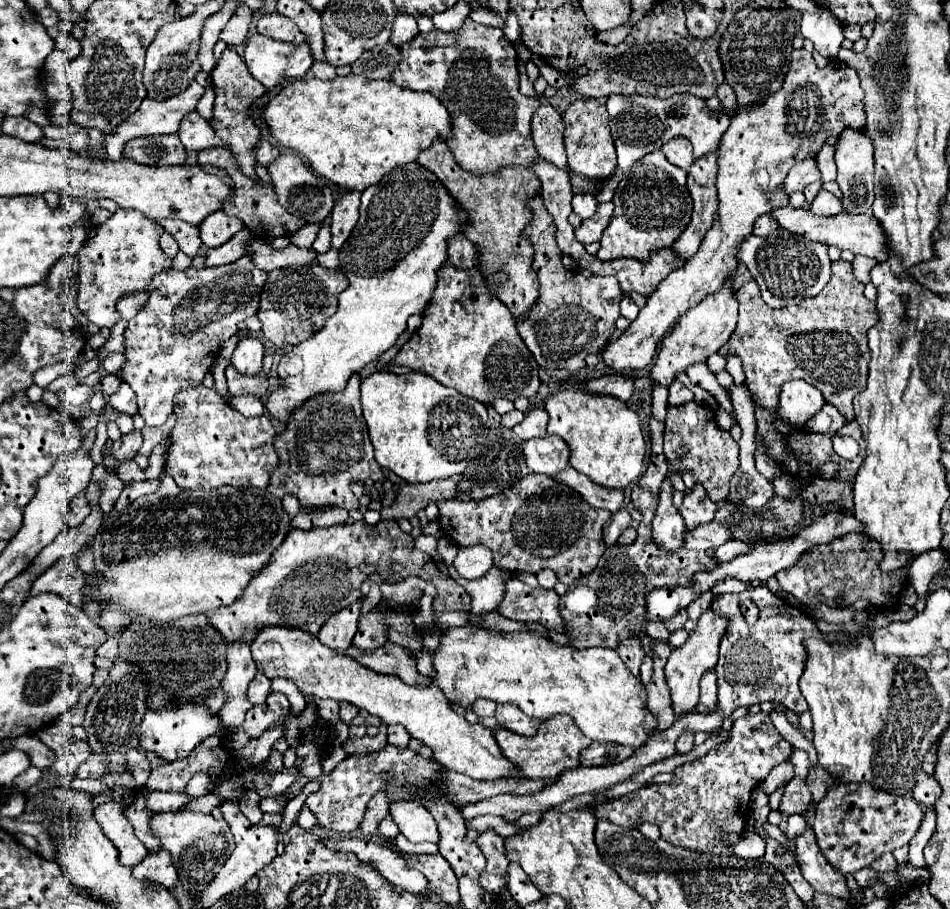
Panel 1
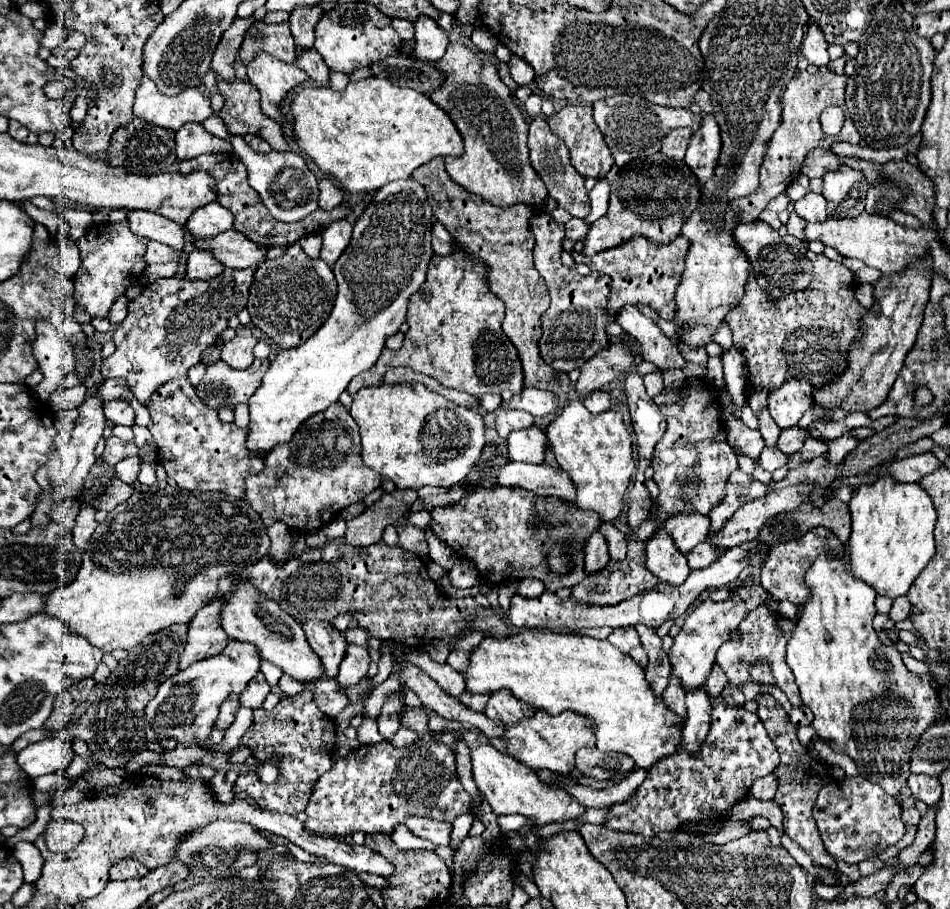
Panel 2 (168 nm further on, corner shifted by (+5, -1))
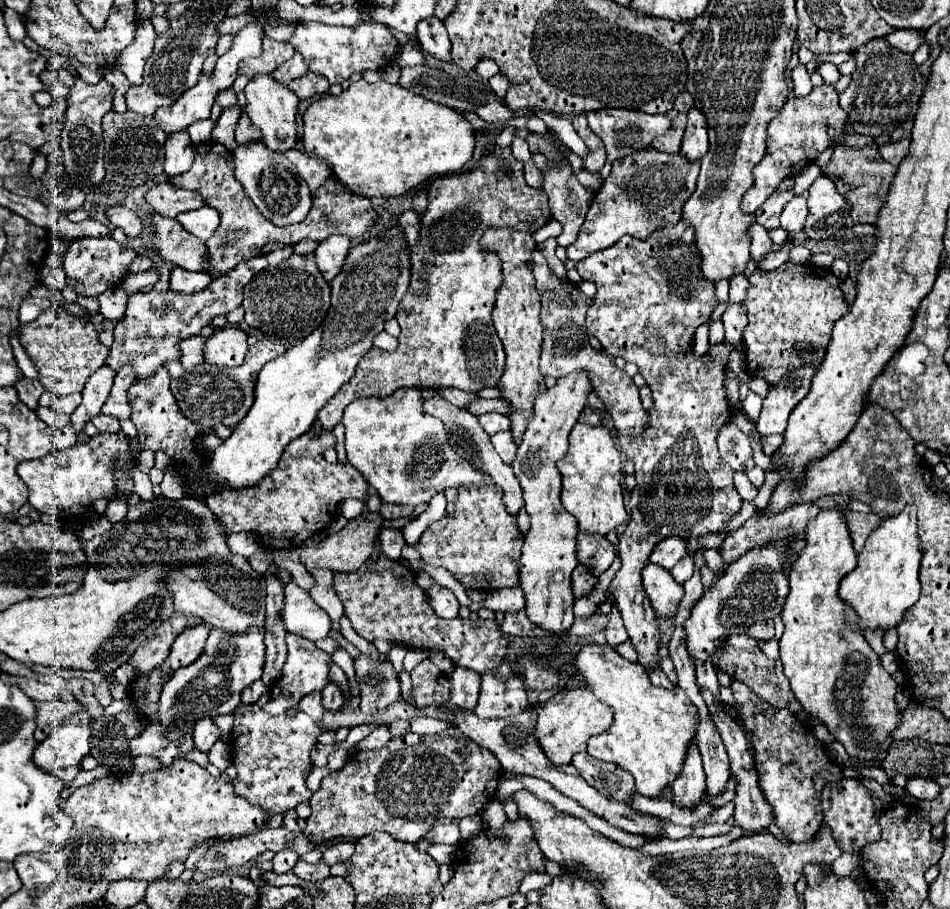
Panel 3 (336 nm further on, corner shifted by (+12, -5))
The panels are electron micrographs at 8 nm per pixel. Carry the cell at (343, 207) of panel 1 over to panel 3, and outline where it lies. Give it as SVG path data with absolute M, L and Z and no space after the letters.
M330 236L316 248L316 264L324 274L326 282L332 282L344 268L350 250L350 240L346 236Z

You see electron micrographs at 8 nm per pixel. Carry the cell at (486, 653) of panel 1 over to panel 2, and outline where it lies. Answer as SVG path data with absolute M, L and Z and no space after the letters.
M523 630L505 638L485 636L477 648L469 654L469 666L461 672L471 694L493 694L497 690L509 690L513 696L535 710L545 710L549 716L563 710L577 712L591 720L591 730L597 736L599 750L613 750L631 756L637 768L649 770L659 758L675 752L681 742L681 734L675 728L679 718L659 700L645 680L643 668L639 668L631 656L623 656L613 648L609 640L595 640L575 634L559 634L551 630Z

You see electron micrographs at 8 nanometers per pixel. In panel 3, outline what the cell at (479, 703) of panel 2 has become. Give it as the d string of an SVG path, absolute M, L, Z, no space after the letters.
M456 668L450 676L452 682L452 698L450 702L464 710L474 710L478 692L480 692L480 674L468 668Z

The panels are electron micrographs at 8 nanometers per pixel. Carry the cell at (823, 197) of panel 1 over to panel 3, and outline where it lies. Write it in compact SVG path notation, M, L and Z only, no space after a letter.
M794 196L794 198L784 206L784 210L782 210L782 214L780 214L780 226L782 226L784 230L788 230L788 232L794 232L794 234L802 232L802 226L804 226L806 216L808 216L806 210L808 210L808 208L806 208L806 198Z

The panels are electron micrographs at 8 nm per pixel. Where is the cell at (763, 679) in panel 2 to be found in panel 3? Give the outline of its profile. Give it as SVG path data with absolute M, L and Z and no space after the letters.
M732 634L726 636L724 642L718 646L720 650L720 658L718 658L718 670L726 672L730 678L736 678L740 682L744 682L750 690L754 690L760 698L764 698L770 706L774 708L786 708L794 696L790 692L790 684L788 678L782 672L782 664L780 660L772 660L768 658L760 648L758 642L748 636L748 634Z

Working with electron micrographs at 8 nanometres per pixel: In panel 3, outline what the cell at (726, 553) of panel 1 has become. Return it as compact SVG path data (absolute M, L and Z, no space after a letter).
M684 556L684 558L670 570L672 578L674 578L678 584L684 584L684 580L688 580L688 578L692 576L692 572L694 572L694 560L692 560L690 556Z

